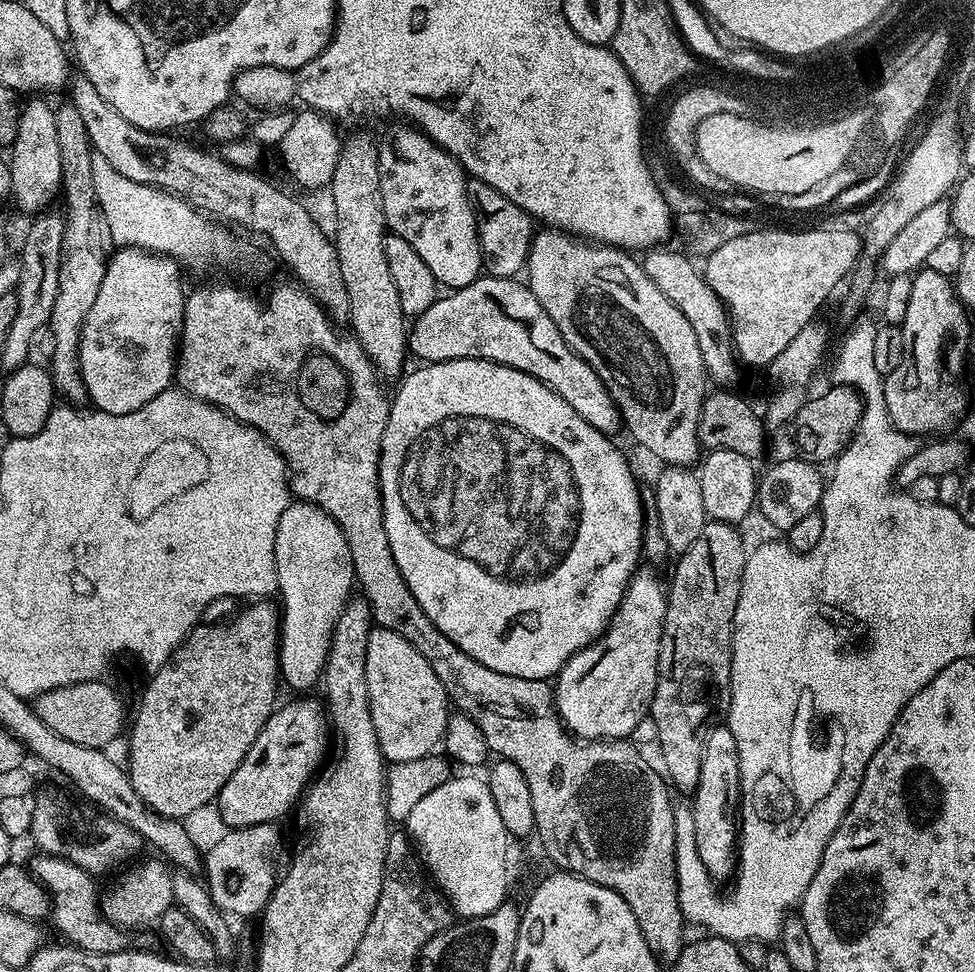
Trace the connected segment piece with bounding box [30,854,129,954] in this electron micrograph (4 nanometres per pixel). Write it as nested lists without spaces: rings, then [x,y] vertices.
[[[36,854],[30,863],[30,871],[33,878],[48,892],[52,900],[51,923],[56,923],[56,928],[65,936],[69,945],[75,946],[81,952],[95,952],[96,954],[110,954],[111,952],[123,952],[129,947],[125,929],[112,924],[101,912],[101,893],[96,893],[97,881],[86,870],[74,866],[67,856],[49,856],[47,854]]]

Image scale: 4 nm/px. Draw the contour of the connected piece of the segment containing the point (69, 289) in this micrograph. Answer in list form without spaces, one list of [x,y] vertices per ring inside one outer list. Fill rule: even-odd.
[[[71,102],[56,108],[58,122],[58,147],[62,149],[62,200],[68,203],[64,216],[62,266],[58,270],[58,298],[54,298],[54,310],[46,325],[52,331],[52,384],[57,393],[73,406],[89,403],[88,391],[80,373],[80,339],[86,314],[98,299],[102,278],[106,278],[110,253],[114,243],[100,207],[96,203],[94,188],[94,149],[86,134],[86,122]]]

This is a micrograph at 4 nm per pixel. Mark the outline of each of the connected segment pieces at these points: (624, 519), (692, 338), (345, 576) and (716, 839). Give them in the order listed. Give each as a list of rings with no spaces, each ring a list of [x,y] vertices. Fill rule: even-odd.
[[[475,359],[475,360],[444,360],[444,361],[443,361],[443,362],[442,362],[442,363],[441,363],[441,364],[424,364],[424,365],[423,365],[423,366],[420,366],[420,369],[418,369],[418,370],[417,370],[417,372],[412,372],[412,373],[411,373],[411,372],[412,372],[412,371],[409,371],[409,372],[408,372],[408,373],[407,373],[407,375],[405,375],[405,376],[404,376],[404,377],[403,377],[403,379],[401,379],[401,380],[400,380],[400,381],[399,381],[399,384],[398,384],[398,387],[400,387],[400,389],[398,389],[398,390],[397,390],[397,392],[396,392],[396,397],[395,397],[395,396],[394,396],[394,395],[393,395],[393,396],[392,396],[392,397],[391,397],[391,400],[390,400],[390,407],[389,407],[389,409],[388,409],[388,421],[387,421],[387,422],[386,422],[386,430],[385,430],[385,431],[384,431],[384,433],[383,433],[383,434],[382,434],[382,450],[381,450],[381,451],[380,451],[380,497],[381,497],[381,498],[382,498],[382,510],[383,510],[383,511],[384,511],[384,525],[385,525],[385,526],[386,526],[386,538],[387,538],[387,539],[388,539],[388,541],[389,541],[389,542],[390,542],[390,550],[391,550],[391,551],[392,551],[392,553],[393,553],[393,554],[394,554],[394,562],[398,562],[398,570],[402,570],[402,578],[403,578],[403,579],[404,579],[404,581],[405,581],[405,582],[406,582],[406,586],[410,586],[410,594],[414,594],[414,598],[418,598],[418,606],[422,606],[422,610],[426,610],[426,618],[430,618],[430,622],[434,622],[434,626],[438,626],[438,630],[442,630],[442,634],[446,634],[446,638],[450,638],[450,642],[454,642],[454,646],[458,646],[458,647],[459,647],[459,648],[460,648],[460,649],[461,649],[461,650],[462,650],[462,651],[464,651],[464,652],[465,652],[465,653],[466,653],[466,654],[470,654],[470,658],[474,658],[474,659],[475,659],[475,660],[477,660],[477,661],[478,661],[478,662],[482,662],[482,666],[490,666],[490,670],[498,670],[498,674],[510,674],[510,675],[511,675],[511,676],[513,676],[513,677],[514,677],[514,678],[530,678],[530,679],[531,679],[531,680],[547,680],[547,681],[551,681],[551,680],[552,680],[552,679],[553,679],[553,677],[555,677],[555,676],[556,676],[556,675],[557,675],[557,674],[558,674],[558,673],[560,673],[560,671],[561,671],[561,670],[562,670],[562,666],[563,666],[563,665],[564,665],[564,663],[566,663],[566,662],[567,662],[567,661],[568,661],[568,660],[569,660],[569,659],[570,659],[570,657],[572,657],[572,655],[573,655],[573,654],[574,654],[574,653],[575,653],[575,652],[581,652],[581,650],[583,650],[583,649],[584,649],[584,648],[586,648],[586,647],[588,647],[588,645],[590,645],[590,644],[592,644],[592,643],[593,643],[593,642],[595,642],[595,641],[596,641],[596,640],[597,640],[597,638],[599,638],[599,636],[601,636],[601,634],[602,634],[602,633],[603,633],[603,632],[604,632],[604,631],[605,631],[605,630],[606,630],[606,629],[607,629],[607,628],[608,628],[608,623],[610,623],[610,621],[611,621],[611,620],[612,620],[612,615],[613,615],[613,614],[615,614],[615,612],[617,612],[617,611],[618,611],[618,610],[619,610],[619,608],[620,608],[620,603],[621,603],[621,602],[622,602],[622,598],[623,598],[623,597],[624,597],[624,591],[625,591],[625,590],[626,590],[626,589],[627,589],[627,588],[628,588],[628,584],[629,584],[629,582],[631,582],[631,580],[632,580],[632,575],[633,575],[633,574],[635,574],[635,572],[636,572],[636,569],[637,569],[637,567],[638,567],[638,565],[639,565],[639,564],[640,564],[640,563],[641,563],[641,560],[642,560],[642,546],[643,546],[643,530],[644,530],[644,508],[643,508],[643,502],[642,502],[642,501],[640,501],[640,492],[641,492],[641,487],[640,487],[640,486],[639,486],[639,485],[637,485],[637,486],[636,486],[636,480],[635,480],[635,478],[634,478],[634,477],[632,477],[632,468],[631,468],[631,466],[630,466],[630,465],[628,465],[628,460],[627,460],[627,458],[626,458],[626,457],[624,457],[624,456],[623,456],[623,454],[622,454],[622,453],[620,453],[620,452],[619,452],[619,450],[618,450],[618,449],[616,449],[616,448],[615,448],[615,446],[614,446],[614,445],[612,445],[612,444],[611,444],[611,442],[610,442],[610,441],[608,441],[608,440],[611,440],[611,439],[609,439],[609,437],[608,437],[608,436],[607,436],[607,435],[605,435],[605,433],[603,433],[603,432],[599,432],[599,431],[598,431],[598,429],[597,429],[597,428],[595,428],[595,427],[594,427],[594,426],[590,426],[590,422],[586,422],[586,418],[582,418],[582,417],[581,417],[581,416],[580,416],[580,415],[579,415],[579,414],[578,414],[578,410],[574,410],[574,406],[570,406],[570,402],[566,402],[566,401],[565,401],[565,400],[564,400],[564,399],[562,399],[562,398],[561,398],[561,397],[560,397],[560,396],[559,396],[559,394],[557,394],[557,393],[556,393],[556,392],[555,392],[555,391],[554,391],[554,390],[550,390],[550,389],[549,389],[549,388],[547,388],[547,387],[546,387],[546,386],[545,386],[545,384],[543,384],[543,382],[542,382],[542,381],[541,381],[541,380],[539,380],[539,379],[538,379],[538,378],[534,378],[534,377],[533,377],[533,376],[531,376],[531,375],[530,375],[530,374],[526,374],[526,373],[525,373],[525,372],[523,372],[523,371],[522,371],[522,370],[514,370],[514,369],[513,369],[513,368],[512,368],[512,367],[510,367],[510,365],[508,365],[508,364],[499,364],[499,363],[498,363],[498,362],[490,362],[490,361],[489,361],[489,360],[477,360],[477,359]]]
[[[544,226],[532,238],[526,283],[534,298],[542,302],[542,310],[554,318],[554,326],[558,326],[562,338],[602,378],[610,398],[618,406],[623,427],[632,431],[633,438],[646,451],[665,460],[665,465],[692,466],[702,456],[698,438],[700,411],[706,395],[702,350],[698,350],[698,337],[690,322],[686,322],[686,314],[650,282],[641,261],[632,256],[635,255]]]
[[[289,506],[282,510],[278,518],[278,534],[274,538],[274,562],[278,574],[278,604],[282,609],[280,618],[280,671],[285,685],[297,688],[297,693],[304,694],[307,688],[317,687],[323,677],[328,661],[328,651],[332,649],[334,626],[354,595],[356,571],[350,558],[350,542],[342,534],[342,526],[318,506]]]
[[[717,726],[709,732],[704,743],[702,770],[698,774],[698,786],[691,793],[692,836],[698,858],[706,866],[708,878],[713,882],[731,881],[737,869],[738,813],[740,810],[740,763],[738,742],[727,726]]]

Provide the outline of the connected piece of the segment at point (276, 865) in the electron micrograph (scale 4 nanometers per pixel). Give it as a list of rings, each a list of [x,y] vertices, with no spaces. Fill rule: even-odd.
[[[275,823],[246,826],[228,830],[214,848],[202,856],[202,880],[208,894],[222,913],[229,917],[259,917],[276,888],[278,873],[281,871],[280,855],[284,844]]]

